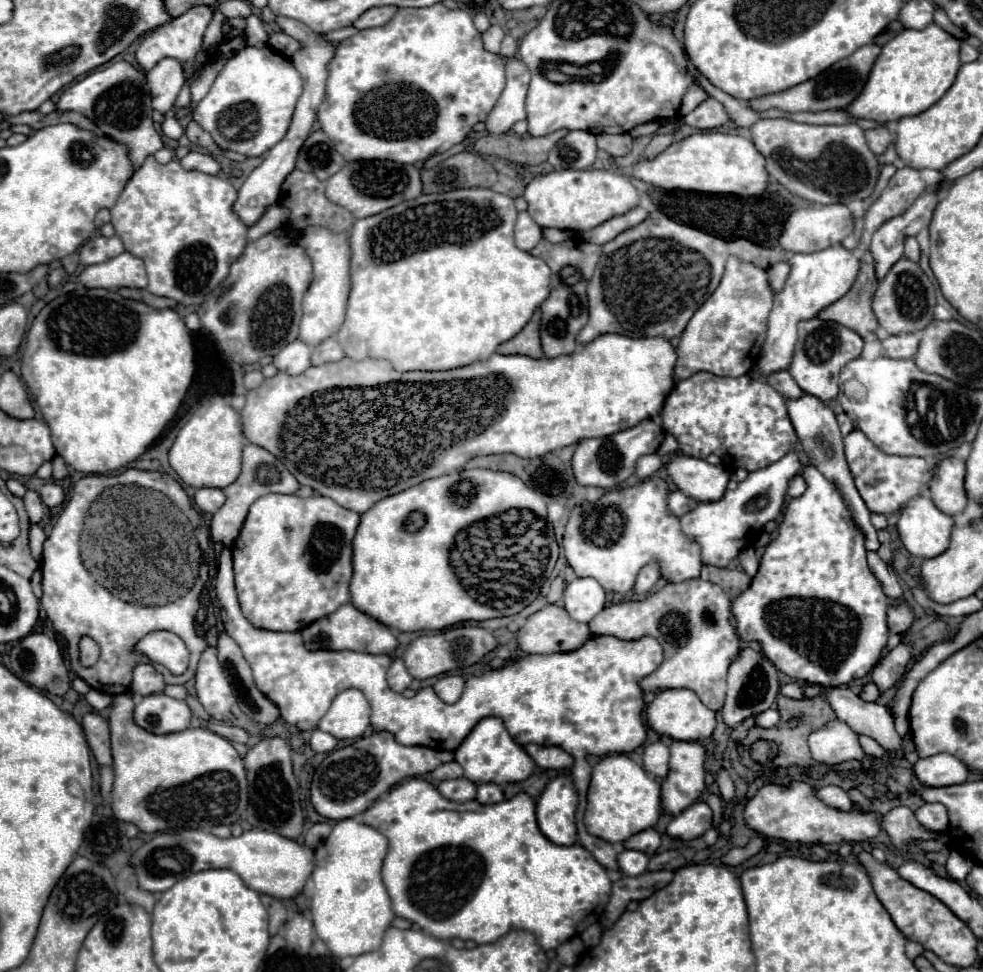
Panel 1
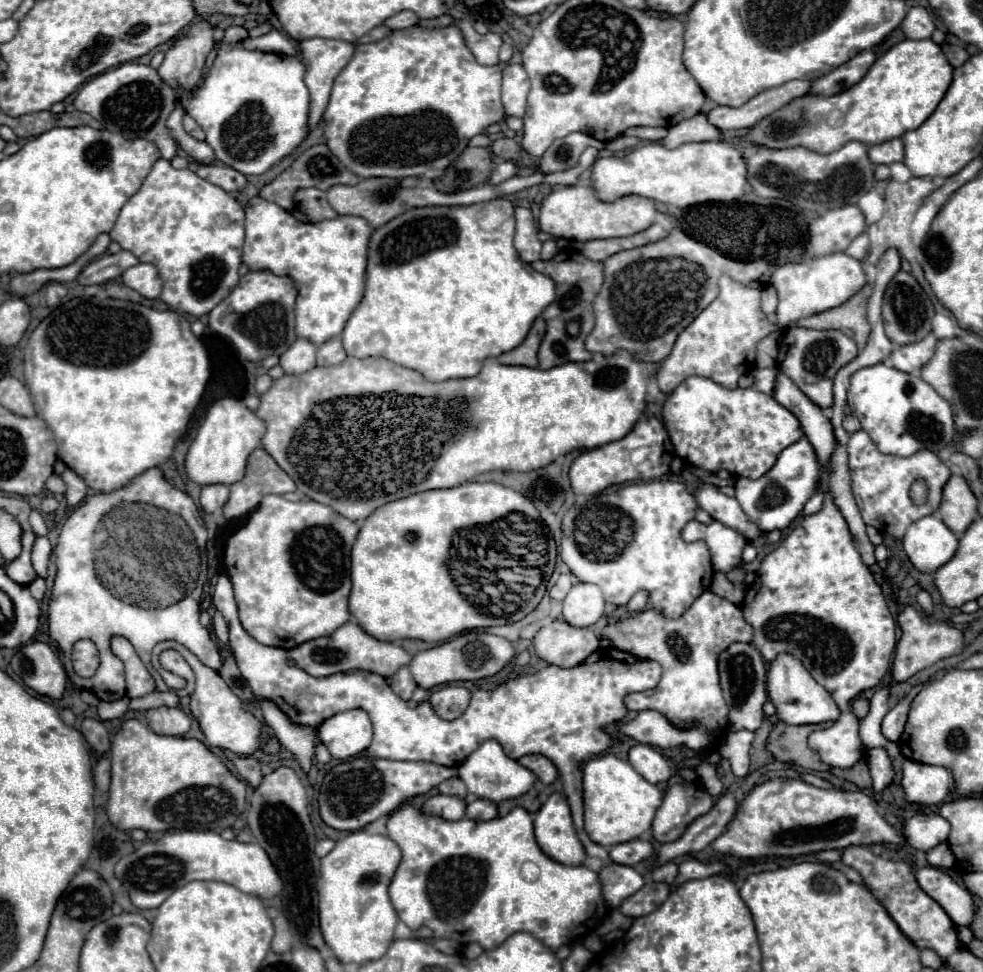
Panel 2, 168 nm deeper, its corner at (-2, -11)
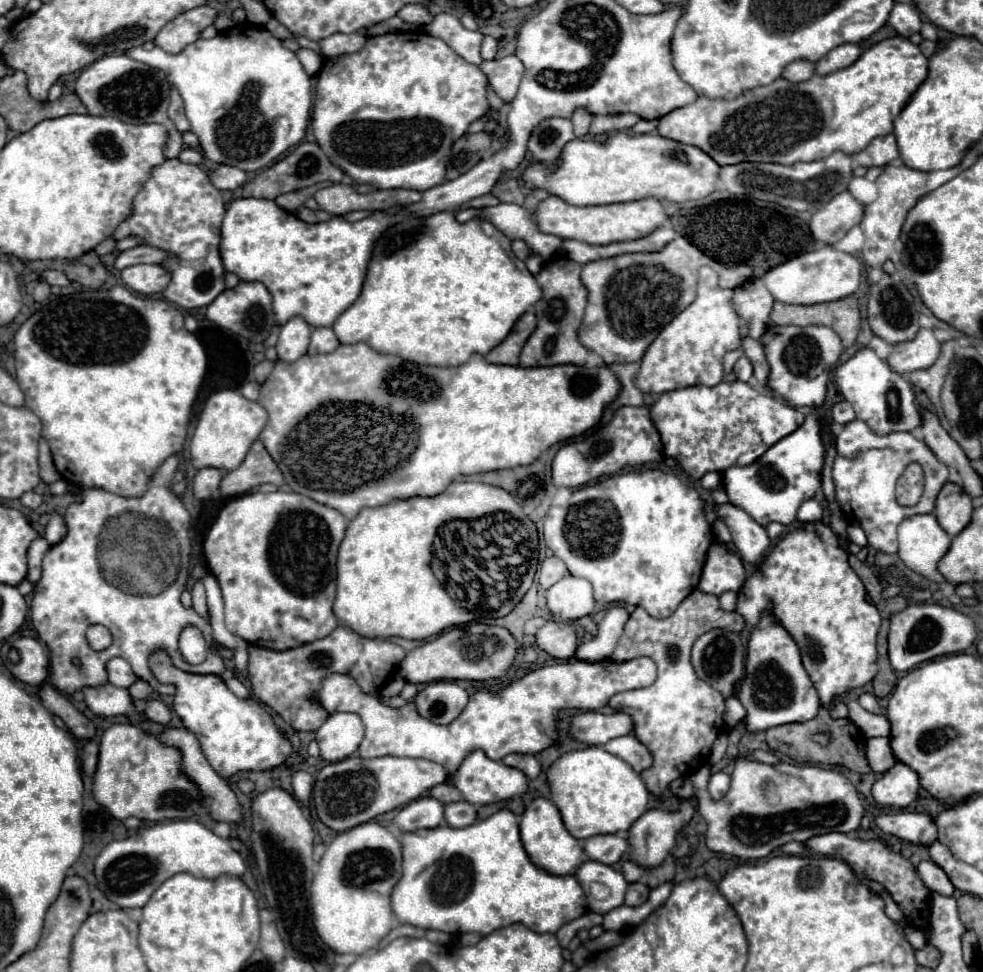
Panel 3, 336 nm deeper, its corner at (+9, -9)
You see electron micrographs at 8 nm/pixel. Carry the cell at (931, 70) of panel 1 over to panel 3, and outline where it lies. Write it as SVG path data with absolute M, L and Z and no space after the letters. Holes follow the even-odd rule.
M895 36L887 38L873 48L869 48L861 58L839 72L809 78L809 82L793 84L783 78L775 80L769 86L761 86L757 90L749 90L735 98L733 102L697 98L693 104L677 108L659 120L657 132L659 136L697 146L705 150L719 166L737 164L737 162L811 162L827 158L831 152L841 150L845 154L861 152L873 138L887 136L893 132L893 122L901 114L901 110L909 104L911 96L917 92L921 82L925 82L929 74L929 60L923 56L919 46L909 42L907 38Z

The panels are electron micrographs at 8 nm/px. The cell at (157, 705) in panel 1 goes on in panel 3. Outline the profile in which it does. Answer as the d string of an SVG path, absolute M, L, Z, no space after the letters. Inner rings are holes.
M147 700L147 706L145 706L145 712L143 712L151 722L157 722L157 724L169 724L171 720L171 712L169 708L161 702L161 700Z

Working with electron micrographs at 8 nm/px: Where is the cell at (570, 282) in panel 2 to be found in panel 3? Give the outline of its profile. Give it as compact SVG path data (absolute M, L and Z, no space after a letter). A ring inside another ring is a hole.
M553 258L545 262L541 272L535 276L543 288L543 298L535 304L535 314L539 318L535 332L527 340L521 352L521 366L555 366L555 364L577 364L583 366L587 360L585 346L577 340L577 328L587 306L587 288L581 278L581 264L569 258Z

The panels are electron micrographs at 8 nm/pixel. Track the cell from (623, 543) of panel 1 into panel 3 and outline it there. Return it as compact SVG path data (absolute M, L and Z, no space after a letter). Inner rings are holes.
M665 470L627 472L609 476L593 486L583 486L571 494L565 506L553 506L545 518L547 548L565 562L573 576L591 582L599 604L625 602L645 608L655 618L673 614L681 600L697 588L711 544L709 532L711 526L705 520L697 490L683 486L675 474Z

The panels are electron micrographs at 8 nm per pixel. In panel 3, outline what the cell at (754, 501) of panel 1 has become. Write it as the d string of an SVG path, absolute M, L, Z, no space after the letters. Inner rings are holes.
M813 414L805 422L773 444L757 462L751 466L733 466L723 472L723 488L729 496L729 502L745 510L757 524L767 526L769 522L793 524L797 510L803 500L815 496L821 486L821 470L825 462L825 446L821 438L821 424Z

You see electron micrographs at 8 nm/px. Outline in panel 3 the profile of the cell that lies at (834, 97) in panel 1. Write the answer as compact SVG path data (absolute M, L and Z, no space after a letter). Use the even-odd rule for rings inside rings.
M841 44L833 48L825 58L821 58L821 62L815 64L815 74L827 76L831 72L843 70L851 66L859 56L861 56L861 48L857 44Z

